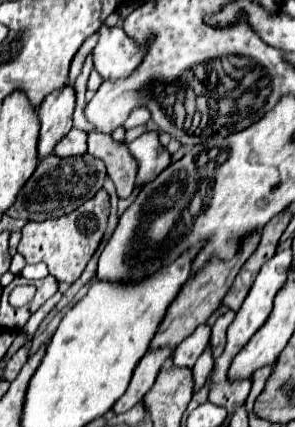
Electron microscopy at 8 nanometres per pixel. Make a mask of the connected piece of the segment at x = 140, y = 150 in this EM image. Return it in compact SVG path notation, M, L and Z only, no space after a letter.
M147 131L141 137L137 137L133 143L129 143L129 151L139 163L137 185L153 181L171 161L169 151L159 143L157 131Z

